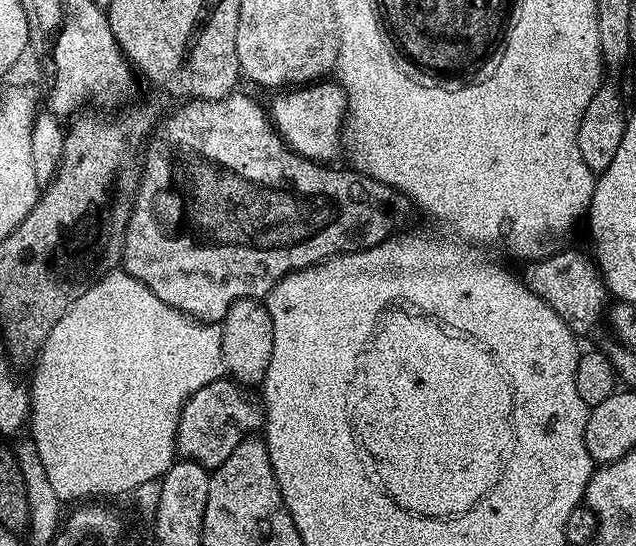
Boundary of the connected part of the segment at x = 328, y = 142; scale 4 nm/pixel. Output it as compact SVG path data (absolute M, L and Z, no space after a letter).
M315 81L283 90L268 103L270 122L280 138L306 159L334 161L344 147L344 124L348 118L346 93L337 81Z

